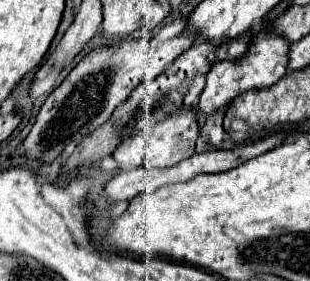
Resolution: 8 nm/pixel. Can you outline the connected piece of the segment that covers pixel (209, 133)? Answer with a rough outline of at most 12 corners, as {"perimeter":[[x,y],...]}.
{"perimeter":[[229,105],[205,119],[203,137],[221,147],[223,141],[223,117]]}

